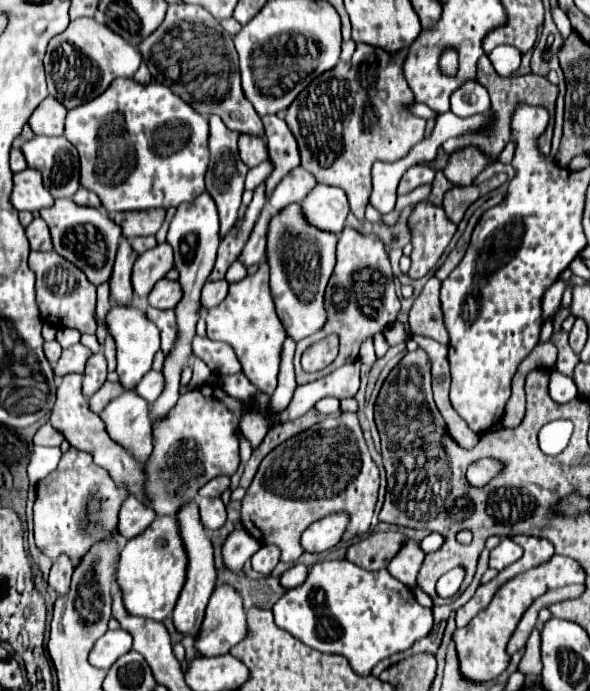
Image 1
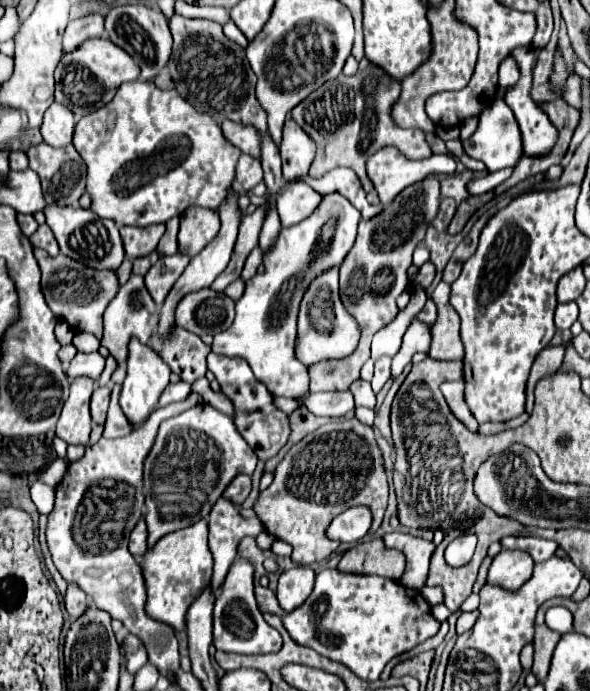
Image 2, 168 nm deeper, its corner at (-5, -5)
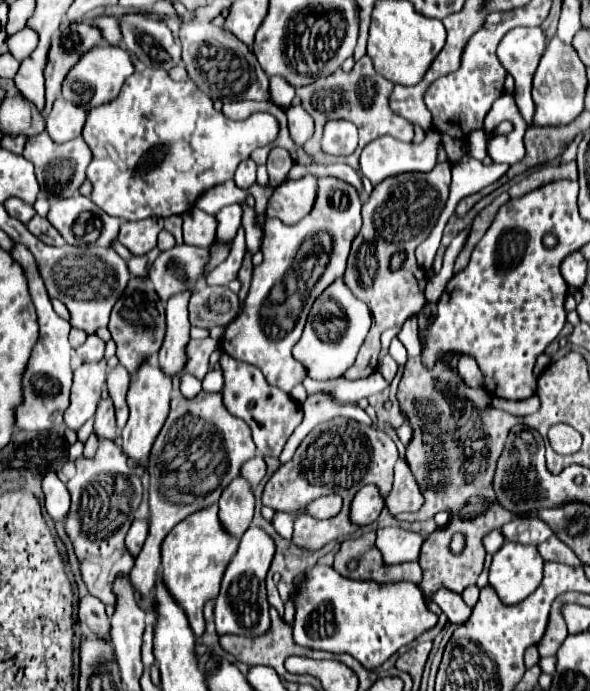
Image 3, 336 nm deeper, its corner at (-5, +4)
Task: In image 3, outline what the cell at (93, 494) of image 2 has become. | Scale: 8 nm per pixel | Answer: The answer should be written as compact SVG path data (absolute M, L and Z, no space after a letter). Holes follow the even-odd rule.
M100 441L94 459L76 459L76 475L68 481L72 507L64 527L80 559L80 571L88 591L106 605L116 603L116 597L112 595L112 579L118 573L128 573L134 565L134 559L124 547L124 537L142 501L142 473L140 467L130 467L128 457L116 443Z

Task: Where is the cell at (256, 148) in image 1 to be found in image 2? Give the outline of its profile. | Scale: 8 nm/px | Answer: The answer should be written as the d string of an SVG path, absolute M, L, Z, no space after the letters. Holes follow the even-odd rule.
M242 154L236 166L236 182L244 188L244 190L252 190L256 184L262 182L262 166L260 160L256 160L254 156Z

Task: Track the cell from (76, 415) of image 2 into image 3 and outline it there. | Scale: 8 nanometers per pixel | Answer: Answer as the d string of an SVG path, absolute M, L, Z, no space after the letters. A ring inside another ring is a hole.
M106 359L98 363L84 363L74 371L70 407L64 413L64 423L70 429L78 431L90 417L94 417L104 383L106 383Z

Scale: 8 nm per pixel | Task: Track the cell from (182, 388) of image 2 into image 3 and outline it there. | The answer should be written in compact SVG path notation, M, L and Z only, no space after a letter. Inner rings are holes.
M184 373L180 379L180 391L184 397L196 397L202 391L202 381L190 373Z

